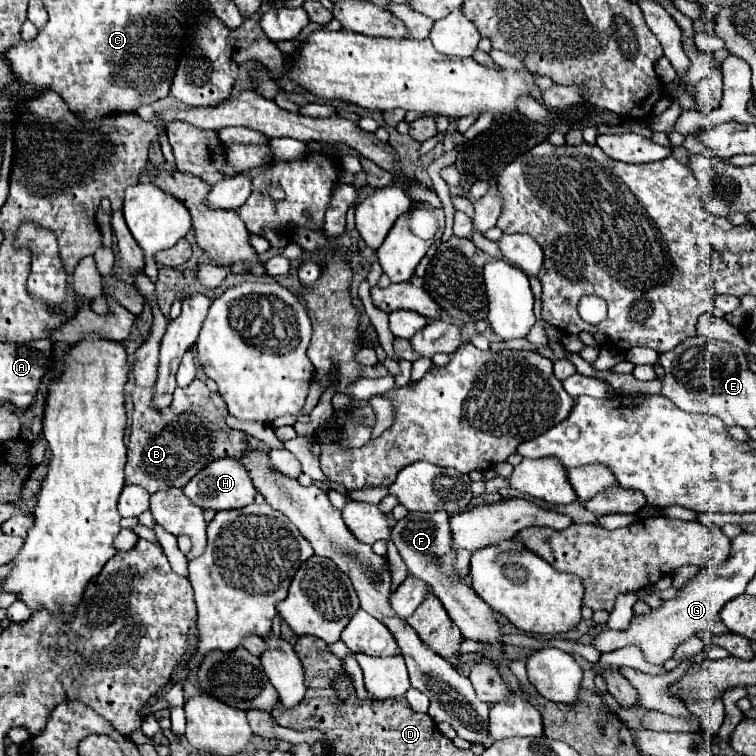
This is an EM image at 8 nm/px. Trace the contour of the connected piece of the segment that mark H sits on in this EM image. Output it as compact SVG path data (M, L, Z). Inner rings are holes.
M220 459L220 461L212 461L212 465L202 469L202 473L198 473L198 477L192 477L190 483L184 487L184 495L202 509L230 511L230 509L242 509L242 507L254 503L256 489L250 481L246 467L238 459Z

